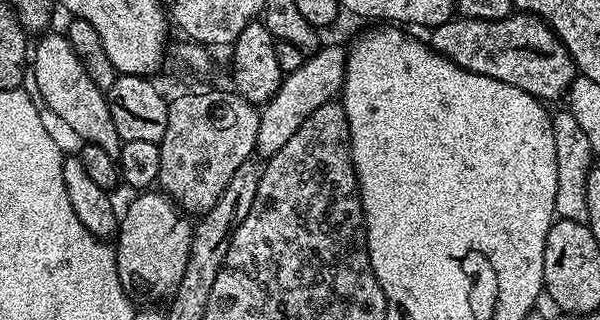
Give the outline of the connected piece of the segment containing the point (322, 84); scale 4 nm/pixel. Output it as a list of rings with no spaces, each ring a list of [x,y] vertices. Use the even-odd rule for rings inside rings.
[[[335,43],[322,47],[304,58],[301,69],[286,72],[277,93],[268,103],[262,104],[255,142],[256,156],[276,155],[281,145],[287,144],[289,137],[293,137],[293,133],[305,125],[309,113],[321,109],[321,105],[332,102],[342,92],[343,78],[347,72],[347,51]]]

